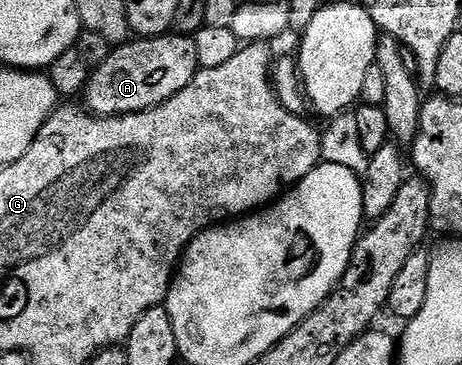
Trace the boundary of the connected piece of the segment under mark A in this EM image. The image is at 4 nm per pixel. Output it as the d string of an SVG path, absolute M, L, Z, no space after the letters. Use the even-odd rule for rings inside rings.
M170 31L161 37L142 37L118 45L102 65L89 74L89 85L83 94L89 112L99 117L116 117L123 113L142 113L167 103L199 71L192 36Z

